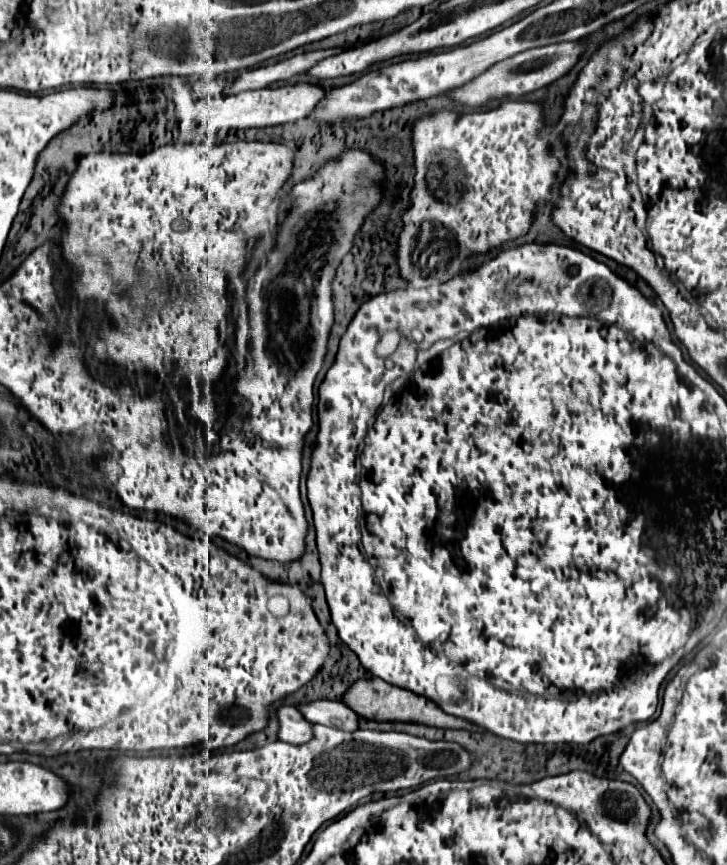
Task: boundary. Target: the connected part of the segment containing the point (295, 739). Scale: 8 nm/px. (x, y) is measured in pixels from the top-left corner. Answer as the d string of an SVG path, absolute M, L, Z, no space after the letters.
M281 706L277 708L277 738L291 744L301 744L311 738L311 724L299 714L293 706Z

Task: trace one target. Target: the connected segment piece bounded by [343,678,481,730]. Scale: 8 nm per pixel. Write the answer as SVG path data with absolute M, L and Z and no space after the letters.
M367 678L367 680L359 680L355 682L345 694L343 694L343 704L347 704L355 714L369 718L369 720L377 720L377 722L419 722L419 724L429 724L429 726L437 726L437 728L467 728L467 730L481 730L461 718L449 716L445 714L433 700L419 696L411 690L393 686L381 678Z

